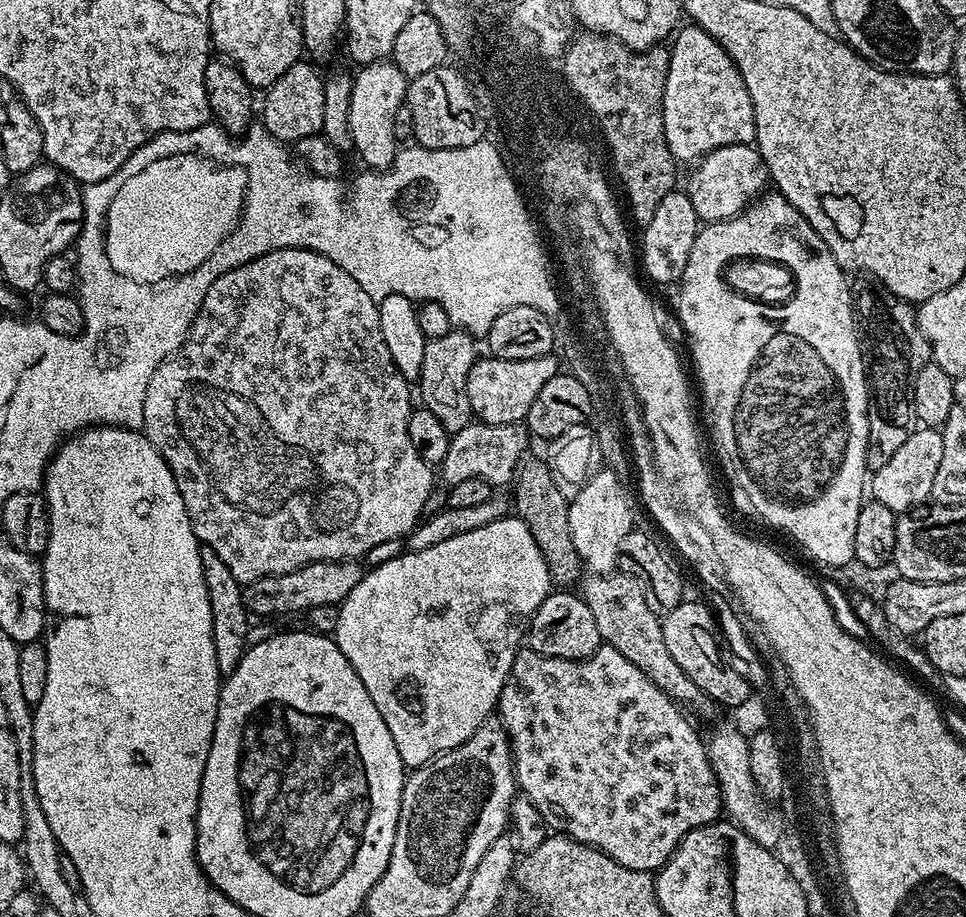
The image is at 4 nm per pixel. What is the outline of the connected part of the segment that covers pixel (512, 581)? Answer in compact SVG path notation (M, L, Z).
M505 514L500 519L480 526L478 530L468 530L466 534L458 534L454 538L446 538L446 542L438 542L438 546L430 546L426 550L405 551L405 556L392 556L384 560L376 569L365 571L364 576L350 590L350 594L338 605L338 626L334 639L342 654L354 666L358 678L362 678L362 686L366 686L366 694L370 694L374 706L378 706L378 714L382 714L382 722L386 722L386 730L390 730L390 738L394 738L394 746L398 746L398 754L402 758L405 769L415 770L423 764L428 764L442 753L458 747L466 738L470 738L485 727L488 715L493 715L494 709L500 703L500 691L510 674L510 666L514 662L517 652L522 647L526 636L523 623L532 617L542 606L548 593L553 591L552 575L546 566L546 558L542 558L542 550L538 550L538 542L534 542L534 534L515 514Z

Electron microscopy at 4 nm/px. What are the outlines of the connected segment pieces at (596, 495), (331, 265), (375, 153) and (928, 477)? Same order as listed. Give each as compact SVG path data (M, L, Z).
M603 470L596 472L568 501L570 514L570 538L574 538L574 550L578 550L580 563L589 573L607 574L617 567L622 538L633 531L631 514L634 505L628 501L625 481L617 482Z
M279 248L273 252L262 254L250 262L230 270L226 274L222 274L216 279L214 286L210 286L210 290L206 290L206 298L190 326L188 339L184 341L182 347L174 355L163 360L154 370L154 374L150 378L150 386L146 386L146 406L142 406L142 418L144 419L142 431L144 437L155 446L158 454L162 454L166 466L170 466L170 470L174 474L174 482L178 482L178 490L182 494L182 502L186 502L186 514L190 518L190 526L194 530L197 540L200 541L203 547L214 550L214 554L218 554L218 558L222 558L222 562L226 562L226 566L230 566L230 574L234 574L234 578L242 586L250 585L255 580L261 580L267 576L277 576L278 574L293 572L302 567L303 564L313 564L319 560L351 560L353 558L361 558L360 556L374 551L375 548L382 547L383 544L390 543L391 540L398 539L399 536L400 539L407 537L408 533L417 524L421 523L422 515L420 516L420 511L427 506L428 499L432 496L432 472L434 476L434 468L433 465L426 463L420 457L418 450L414 450L414 442L410 442L408 419L414 407L413 401L387 400L384 396L364 396L363 390L356 388L356 376L392 376L394 383L401 385L405 383L403 374L396 371L394 362L390 358L390 350L386 350L386 342L382 338L379 303L372 300L370 294L366 294L366 290L362 290L362 286L358 286L358 282L354 282L354 278L350 278L350 274L346 274L346 270L342 270L334 262L330 262L330 258L305 248Z
M377 62L374 64L363 65L359 69L360 73L355 73L352 82L352 93L350 94L350 134L352 135L352 147L354 149L355 155L360 155L360 160L364 163L363 167L368 170L383 170L389 168L394 162L396 153L398 151L398 141L394 138L394 114L398 114L398 106L402 106L406 103L406 97L408 95L408 81L409 77L402 74L402 70L398 70L395 64L391 62Z
M917 427L910 438L898 446L897 452L890 457L890 462L871 473L871 499L882 502L882 506L890 506L890 510L897 514L921 507L932 494L934 474L938 470L938 462L942 462L943 437L943 431L935 427Z

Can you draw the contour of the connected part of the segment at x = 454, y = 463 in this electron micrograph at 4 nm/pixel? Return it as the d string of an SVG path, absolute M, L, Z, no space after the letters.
M473 422L465 426L462 430L451 433L446 450L446 458L438 466L438 472L444 475L445 485L451 486L458 482L466 482L466 478L482 478L493 486L499 486L513 479L516 469L520 467L525 459L524 451L528 448L530 433L523 423L518 424L481 424Z

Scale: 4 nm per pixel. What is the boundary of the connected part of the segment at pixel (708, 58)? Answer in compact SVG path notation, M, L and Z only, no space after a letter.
M681 27L670 44L664 91L664 133L666 146L674 159L698 162L722 146L752 144L756 138L756 123L740 67L706 30L687 27Z

